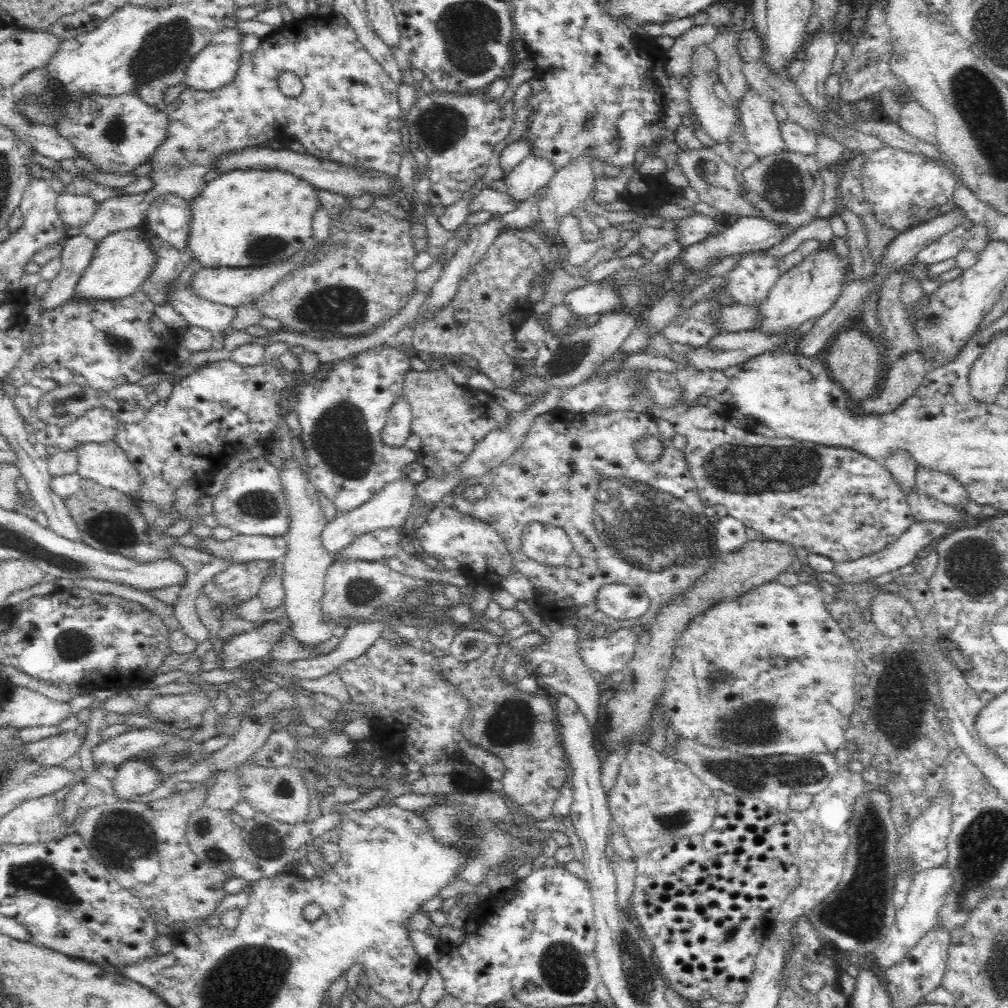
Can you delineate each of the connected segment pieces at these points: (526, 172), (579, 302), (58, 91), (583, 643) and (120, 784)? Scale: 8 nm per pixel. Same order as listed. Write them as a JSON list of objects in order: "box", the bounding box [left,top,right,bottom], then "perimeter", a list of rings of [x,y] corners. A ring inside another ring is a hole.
[{"box":[501,153,556,206],"perimeter":[[[530,153],[503,178],[501,187],[518,206],[547,186],[556,171],[552,161]]]},{"box":[563,281,624,318],"perimeter":[[[596,281],[567,292],[563,304],[580,318],[624,308],[622,297],[614,291],[610,283]]]},{"box":[8,68,168,174],"perimeter":[[[43,68],[26,72],[16,84],[8,88],[14,95],[16,104],[34,99],[36,105],[42,103],[54,115],[51,127],[62,138],[68,139],[80,157],[87,158],[99,172],[126,174],[138,166],[150,162],[156,148],[160,147],[168,134],[168,115],[155,106],[144,104],[135,92],[120,96],[86,94],[78,100],[71,100],[59,82],[45,74]]]},{"box":[577,628,639,679],"perimeter":[[[621,628],[608,636],[595,639],[579,639],[577,651],[590,671],[599,671],[604,679],[614,671],[622,671],[632,660],[639,631],[633,628]]]},{"box":[111,755,164,801],"perimeter":[[[141,755],[122,762],[111,778],[112,788],[118,799],[130,801],[134,796],[148,794],[164,781],[163,776]]]}]

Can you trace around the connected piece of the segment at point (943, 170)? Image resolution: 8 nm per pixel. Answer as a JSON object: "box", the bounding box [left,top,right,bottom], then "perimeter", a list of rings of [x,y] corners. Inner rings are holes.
{"box":[862,146,956,235],"perimeter":[[[886,146],[871,151],[866,154],[862,178],[864,196],[876,220],[893,228],[898,235],[956,207],[956,177],[952,175],[949,165],[920,153]]]}

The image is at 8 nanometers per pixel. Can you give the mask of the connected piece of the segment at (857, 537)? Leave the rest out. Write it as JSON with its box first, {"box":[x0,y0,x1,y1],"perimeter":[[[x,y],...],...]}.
{"box":[639,372,915,562],"perimeter":[[[651,372],[646,377],[639,379],[641,388],[644,388],[651,395],[652,411],[650,416],[654,418],[663,418],[672,422],[672,426],[676,434],[682,434],[687,439],[687,445],[684,448],[684,456],[696,482],[698,489],[698,499],[704,503],[704,506],[714,506],[715,504],[722,504],[726,507],[728,514],[743,522],[747,528],[751,528],[757,534],[760,540],[774,540],[780,543],[788,543],[795,548],[802,547],[808,550],[809,554],[816,553],[822,556],[830,557],[834,562],[850,562],[857,558],[880,552],[888,544],[892,544],[899,536],[908,530],[909,524],[915,518],[912,516],[909,504],[907,503],[905,494],[902,489],[894,481],[894,478],[888,473],[882,462],[868,458],[866,455],[856,452],[854,449],[846,447],[829,447],[814,443],[805,443],[801,440],[796,440],[788,437],[766,437],[751,431],[746,428],[740,429],[734,427],[730,423],[729,417],[724,414],[718,414],[709,410],[707,406],[698,406],[692,404],[688,406],[685,402],[681,402],[682,388],[678,383],[677,376],[674,373],[666,372]]]}

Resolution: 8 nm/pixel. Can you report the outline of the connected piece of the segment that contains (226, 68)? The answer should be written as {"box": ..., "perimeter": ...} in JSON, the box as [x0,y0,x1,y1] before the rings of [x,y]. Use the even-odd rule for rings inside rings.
{"box":[184,26,244,92],"perimeter":[[[237,26],[217,32],[188,64],[184,72],[186,88],[208,92],[230,83],[244,53],[238,45],[243,35]]]}

